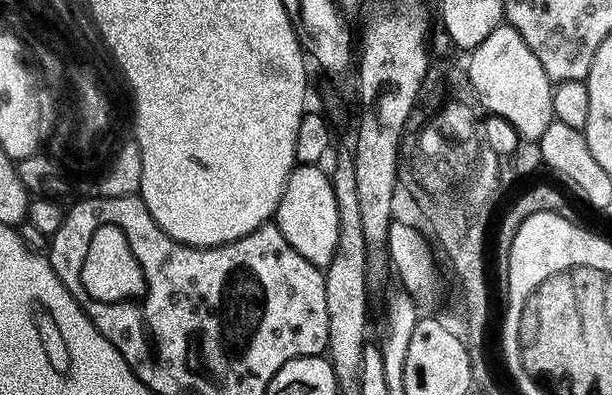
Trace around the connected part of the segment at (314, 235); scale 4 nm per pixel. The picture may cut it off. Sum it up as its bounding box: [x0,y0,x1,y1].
[276,164,338,268]

